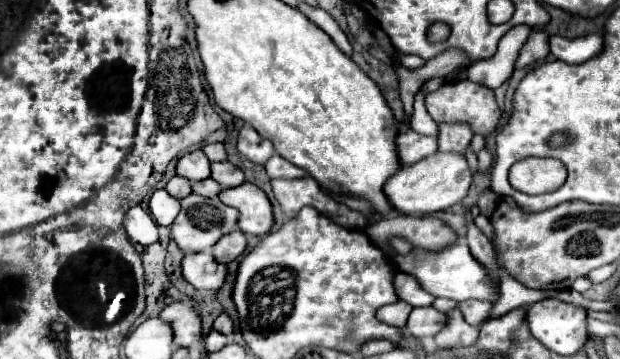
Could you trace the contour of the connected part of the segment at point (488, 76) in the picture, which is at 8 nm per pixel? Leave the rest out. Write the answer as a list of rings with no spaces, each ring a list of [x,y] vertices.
[[[514,26],[510,32],[506,32],[492,58],[475,62],[468,68],[468,80],[474,80],[492,90],[502,86],[514,72],[514,62],[530,32],[532,28],[528,26]]]

